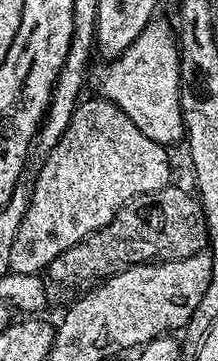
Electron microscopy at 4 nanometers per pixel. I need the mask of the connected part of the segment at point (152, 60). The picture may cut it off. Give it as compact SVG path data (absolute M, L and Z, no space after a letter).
M160 18L150 20L143 34L139 34L139 38L135 38L135 42L131 42L131 46L127 46L122 55L116 56L104 66L106 68L101 76L100 95L119 106L119 110L128 116L133 116L144 108L153 108L153 124L144 125L147 138L166 146L180 145L185 134L185 125L181 123L180 99L165 100L163 93L152 92L153 80L165 80L168 76L173 82L181 79L181 58L174 25Z

